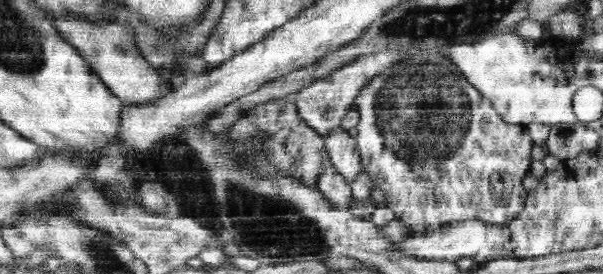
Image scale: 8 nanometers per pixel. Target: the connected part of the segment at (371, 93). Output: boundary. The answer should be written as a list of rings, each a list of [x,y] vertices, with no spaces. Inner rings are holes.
[[[422,60],[422,62],[398,62],[398,68],[390,68],[386,74],[374,76],[369,83],[361,90],[357,96],[354,108],[359,113],[359,124],[357,125],[358,136],[355,140],[357,143],[358,153],[361,156],[363,172],[368,173],[370,181],[380,186],[386,198],[386,206],[392,210],[398,220],[402,220],[411,234],[426,235],[429,232],[437,231],[443,225],[453,222],[478,220],[489,226],[502,227],[504,224],[512,222],[518,214],[524,210],[528,190],[523,185],[525,177],[530,174],[532,164],[531,151],[535,146],[530,136],[529,129],[522,124],[507,124],[498,115],[493,105],[484,98],[484,95],[471,86],[469,82],[461,75],[461,72],[454,67],[454,64],[444,64],[446,60]]]

